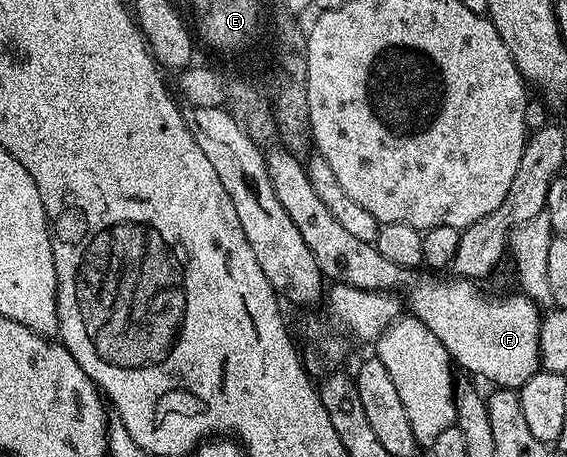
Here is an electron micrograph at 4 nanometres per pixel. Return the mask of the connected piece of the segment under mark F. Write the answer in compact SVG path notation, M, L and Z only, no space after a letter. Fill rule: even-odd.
M277 147L278 148L272 149L270 153L267 151L264 156L266 159L268 178L272 182L272 190L276 190L276 198L280 198L280 206L284 206L284 210L288 210L288 218L292 218L292 222L296 224L296 230L300 230L301 237L304 238L305 244L308 245L308 250L312 250L312 256L316 258L316 264L320 266L322 275L327 281L333 282L334 284L356 286L360 290L380 290L381 292L393 290L401 294L404 297L405 307L409 309L420 322L424 322L424 326L428 326L428 330L432 330L432 334L436 334L436 338L440 338L444 350L448 350L451 361L453 361L459 369L462 367L463 370L466 371L463 373L469 374L471 377L479 378L478 376L483 376L483 378L490 383L490 386L494 388L513 388L517 390L524 386L524 382L528 382L528 378L532 378L532 374L536 374L540 371L540 326L542 325L543 313L540 311L538 304L523 294L516 294L516 296L485 296L485 294L478 289L480 287L475 281L465 278L449 278L450 280L445 280L445 278L442 277L445 275L442 274L426 274L430 276L421 276L423 274L421 271L413 268L401 268L400 266L396 266L396 262L388 262L388 258L384 258L384 254L380 254L380 250L375 248L371 241L365 240L364 238L355 238L345 226L340 226L340 222L336 222L336 214L332 214L332 210L328 210L328 206L324 206L323 200L316 195L316 190L312 190L312 182L306 173L306 164L303 163L303 161L298 161L297 158L290 153L293 151L291 151L289 147Z

